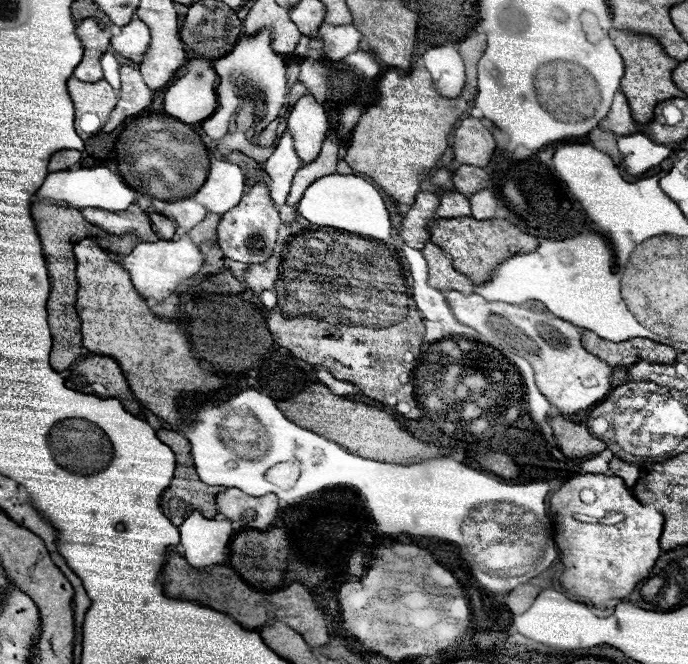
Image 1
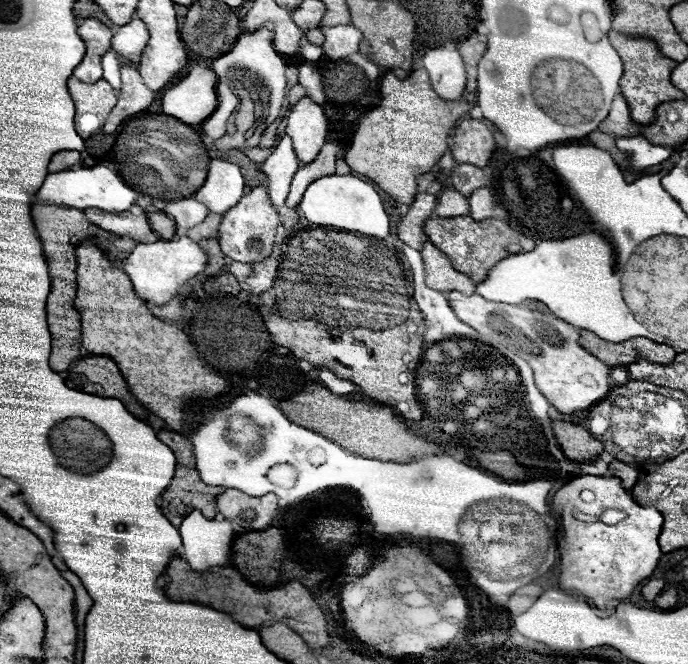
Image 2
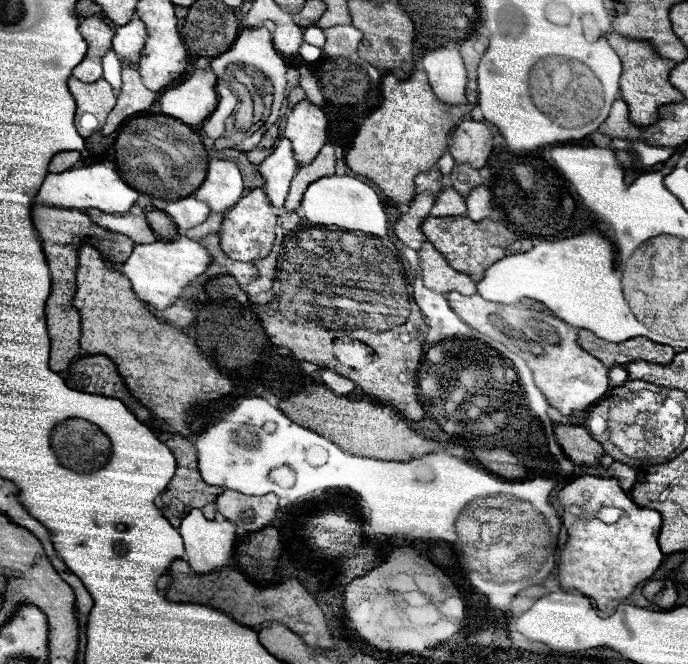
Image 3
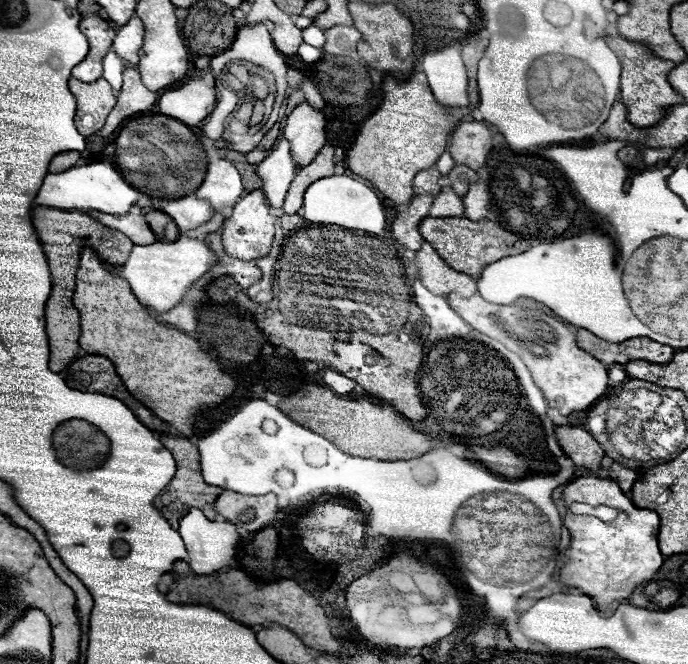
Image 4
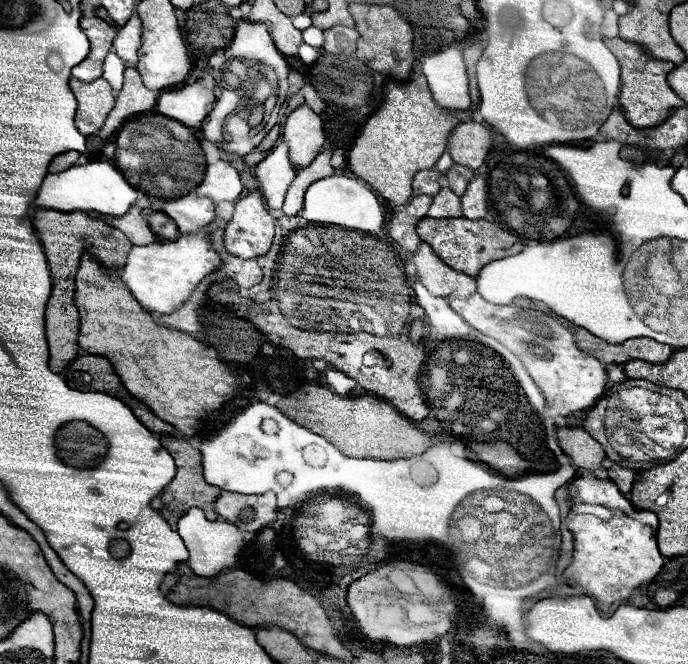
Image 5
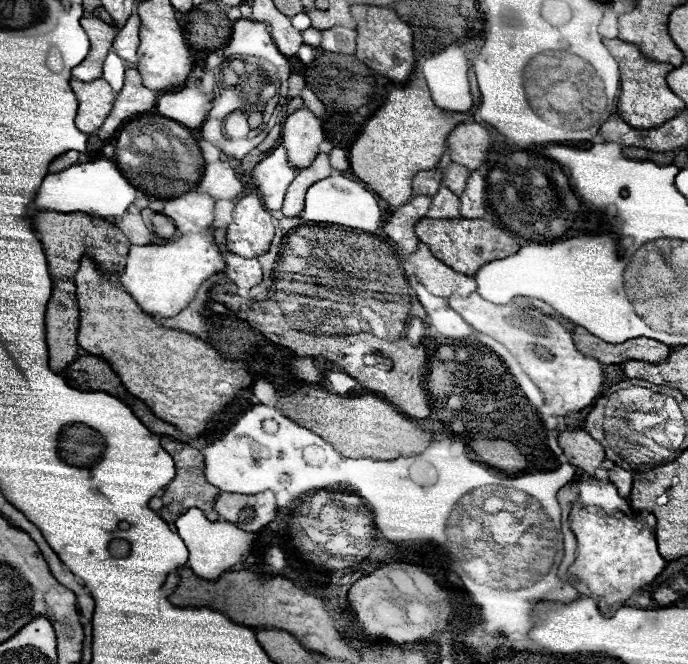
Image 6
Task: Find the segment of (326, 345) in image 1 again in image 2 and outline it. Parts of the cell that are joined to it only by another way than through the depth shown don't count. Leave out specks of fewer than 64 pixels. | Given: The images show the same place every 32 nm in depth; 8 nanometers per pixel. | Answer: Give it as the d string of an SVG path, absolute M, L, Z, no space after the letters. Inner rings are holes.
M260 306L258 308L264 322L266 322L266 328L272 336L272 342L276 342L278 346L284 346L288 348L296 358L300 360L306 360L314 366L320 366L320 368L328 368L330 372L334 372L338 378L344 378L344 380L350 380L354 384L358 384L362 388L362 392L370 398L376 398L380 402L386 402L388 398L394 398L396 402L406 402L408 404L408 412L406 412L406 418L410 420L420 420L422 418L422 410L416 402L416 396L414 396L414 370L418 366L418 360L420 360L420 354L422 354L422 338L424 338L424 332L428 330L426 342L435 343L442 341L446 338L442 334L442 328L436 326L436 324L430 324L426 322L426 328L424 328L424 322L418 314L418 310L412 312L412 316L400 324L400 326L394 326L394 328L388 328L388 330L368 330L368 328L330 328L322 322L316 322L316 320L286 320L278 314L278 310L270 310L270 308L264 308Z

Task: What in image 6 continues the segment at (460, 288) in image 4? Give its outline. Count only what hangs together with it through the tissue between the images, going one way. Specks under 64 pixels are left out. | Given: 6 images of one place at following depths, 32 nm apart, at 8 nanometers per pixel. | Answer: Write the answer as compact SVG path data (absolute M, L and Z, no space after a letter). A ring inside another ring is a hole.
M420 242L418 250L408 256L408 260L416 266L416 278L426 286L430 294L440 294L442 298L448 298L452 294L468 296L476 292L476 282L472 276L460 274L446 266L442 260L434 258L430 248Z

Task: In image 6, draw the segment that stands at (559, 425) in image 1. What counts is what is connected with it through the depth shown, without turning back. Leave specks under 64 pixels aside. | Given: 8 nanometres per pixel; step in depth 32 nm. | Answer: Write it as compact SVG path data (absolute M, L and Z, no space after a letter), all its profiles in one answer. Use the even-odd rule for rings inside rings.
M564 430L560 432L558 442L570 464L582 468L588 474L594 474L594 470L604 462L604 448L584 430Z

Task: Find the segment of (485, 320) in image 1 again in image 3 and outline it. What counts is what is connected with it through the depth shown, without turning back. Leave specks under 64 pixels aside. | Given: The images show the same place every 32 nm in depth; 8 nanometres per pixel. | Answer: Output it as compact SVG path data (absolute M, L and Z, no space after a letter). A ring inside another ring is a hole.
M450 292L448 302L452 310L474 330L484 336L490 336L502 342L508 350L516 352L526 360L534 374L536 386L548 398L550 406L558 408L562 414L572 414L574 410L586 410L596 404L608 390L608 366L604 366L598 358L588 354L578 346L578 328L568 326L564 320L556 316L548 316L538 310L530 310L524 306L504 306L494 304L480 294L462 296L458 292Z

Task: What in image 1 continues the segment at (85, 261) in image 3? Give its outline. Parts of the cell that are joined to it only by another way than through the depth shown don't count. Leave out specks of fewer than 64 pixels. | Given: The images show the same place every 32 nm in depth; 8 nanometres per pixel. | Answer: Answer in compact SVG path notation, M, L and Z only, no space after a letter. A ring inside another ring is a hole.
M84 238L74 246L74 256L78 264L76 278L80 284L76 312L82 324L80 330L84 348L94 354L108 354L114 358L120 364L134 396L156 416L178 426L178 398L188 392L214 394L222 388L220 378L198 366L182 330L150 312L146 300L134 290L130 274L114 262L106 250L102 250L94 240Z

